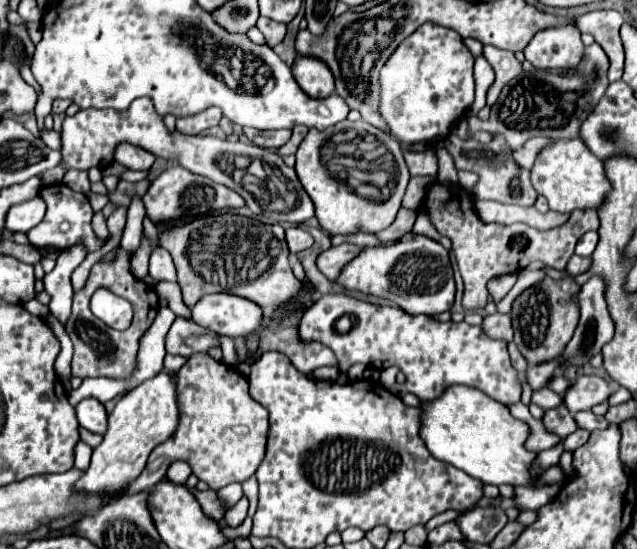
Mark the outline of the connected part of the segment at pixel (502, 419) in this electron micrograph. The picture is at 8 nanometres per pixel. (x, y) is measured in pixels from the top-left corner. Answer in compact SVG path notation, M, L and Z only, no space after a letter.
M453 385L439 401L423 403L421 439L431 455L443 463L449 463L467 475L481 479L487 485L513 485L513 487L543 487L561 485L565 471L559 465L547 467L541 475L531 475L531 465L537 455L525 449L529 425L515 419L505 405L485 397L479 389Z

